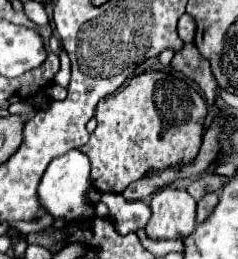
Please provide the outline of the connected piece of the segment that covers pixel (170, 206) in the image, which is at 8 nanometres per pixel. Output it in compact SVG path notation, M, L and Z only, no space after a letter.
M163 187L153 193L151 219L145 227L151 239L179 239L195 229L195 199L187 191Z

